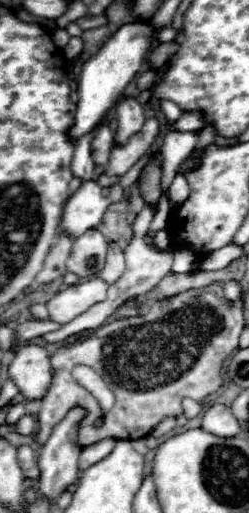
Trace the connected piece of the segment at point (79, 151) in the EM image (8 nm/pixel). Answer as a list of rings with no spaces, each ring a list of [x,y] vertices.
[[[95,129],[83,137],[77,139],[77,147],[75,147],[75,157],[73,157],[73,163],[71,163],[71,171],[73,175],[77,175],[79,179],[87,181],[93,177],[93,159],[91,159],[91,141],[95,137]]]

